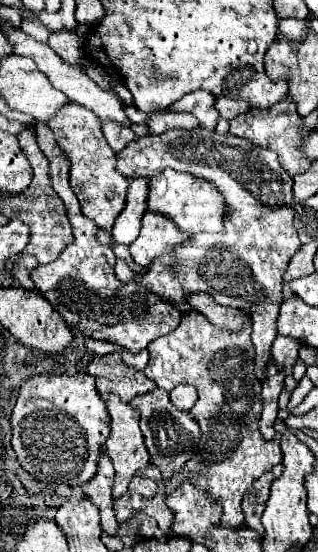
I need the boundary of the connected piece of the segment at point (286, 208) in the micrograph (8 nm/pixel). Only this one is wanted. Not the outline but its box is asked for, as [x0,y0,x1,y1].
[115,127,301,379]

